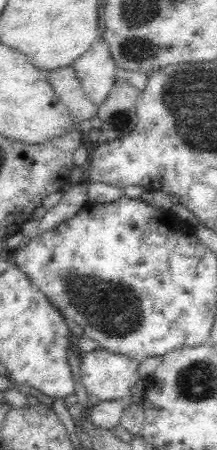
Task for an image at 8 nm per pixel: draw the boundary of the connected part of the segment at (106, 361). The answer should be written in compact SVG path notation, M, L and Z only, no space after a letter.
M100 347L91 352L79 353L78 356L80 357L81 381L87 394L94 394L101 401L130 398L130 392L139 380L140 362Z

